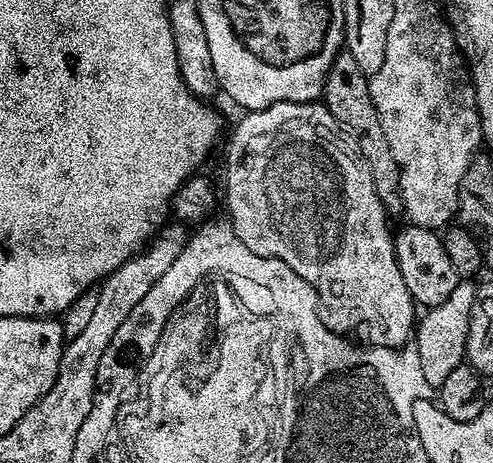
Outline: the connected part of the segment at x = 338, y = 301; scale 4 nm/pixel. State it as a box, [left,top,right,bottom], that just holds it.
[222,100,418,349]

